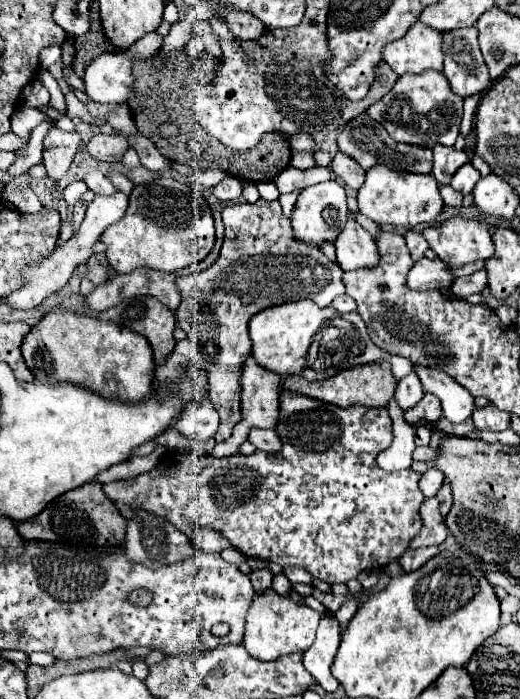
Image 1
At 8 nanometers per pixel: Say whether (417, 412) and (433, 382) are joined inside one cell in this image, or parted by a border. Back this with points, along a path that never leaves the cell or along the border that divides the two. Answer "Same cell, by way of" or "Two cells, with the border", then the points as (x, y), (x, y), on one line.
Two cells, with the border (424, 393), (430, 392), (431, 394), (434, 394), (435, 396), (437, 396), (437, 398), (439, 398), (439, 400), (441, 401), (443, 417)

